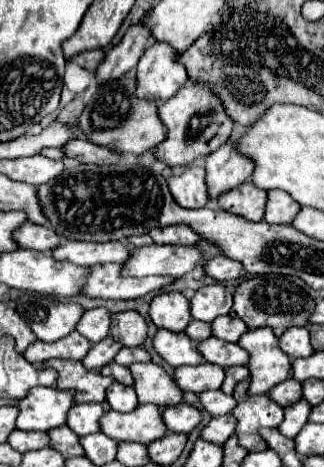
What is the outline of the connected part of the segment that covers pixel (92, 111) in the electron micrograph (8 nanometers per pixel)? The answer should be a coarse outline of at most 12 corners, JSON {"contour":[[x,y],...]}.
{"contour":[[124,74],[98,86],[78,126],[120,154],[166,138],[156,102]]}

